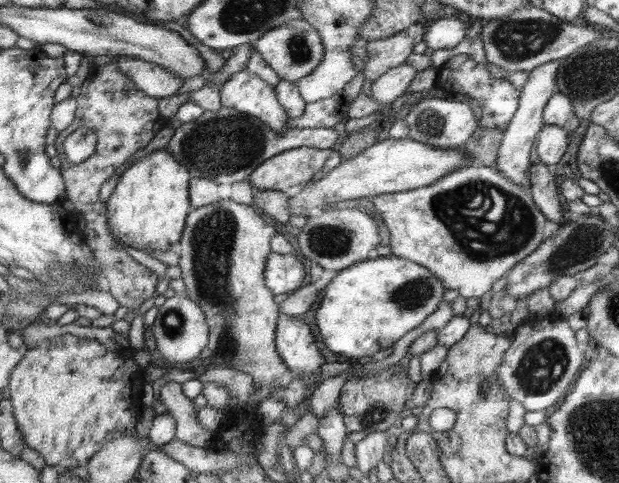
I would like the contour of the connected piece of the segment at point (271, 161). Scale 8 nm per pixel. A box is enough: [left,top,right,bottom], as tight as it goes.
[247,146,332,191]

